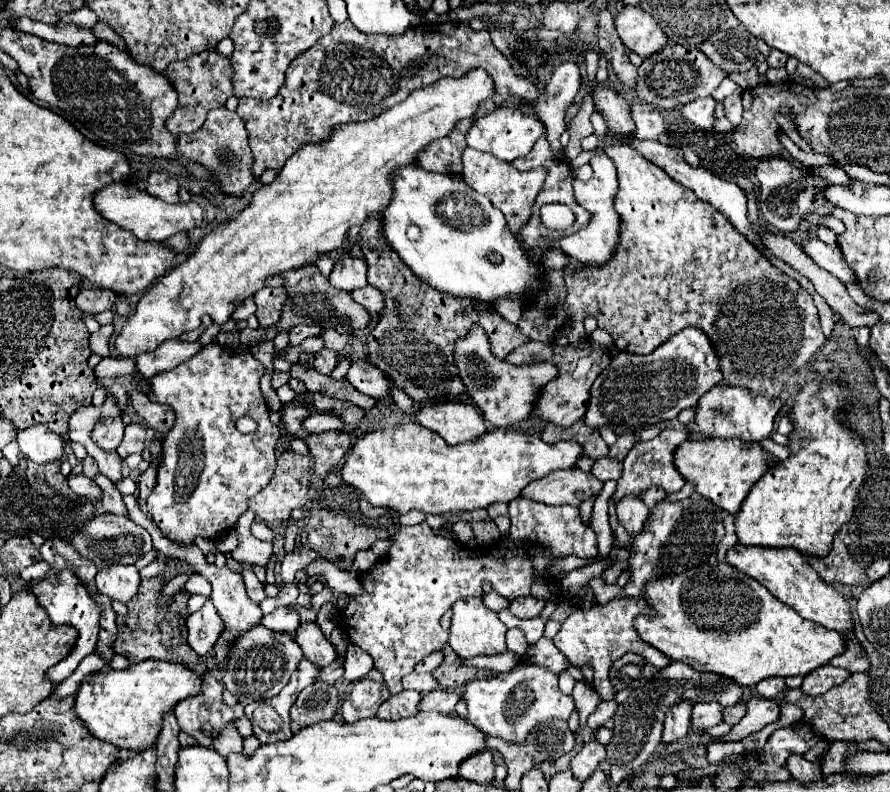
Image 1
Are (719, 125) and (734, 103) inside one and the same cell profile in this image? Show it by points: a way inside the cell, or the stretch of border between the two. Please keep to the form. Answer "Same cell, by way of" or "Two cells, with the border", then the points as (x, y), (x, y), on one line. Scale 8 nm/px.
Two cells, with the border (723, 102), (724, 110), (726, 116), (728, 117), (728, 120), (730, 120), (730, 122), (733, 125), (735, 125)

